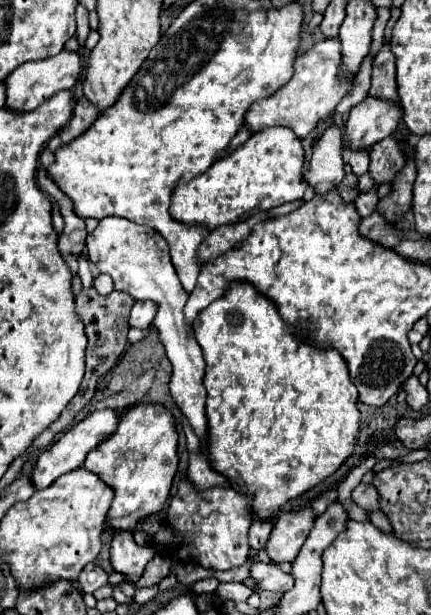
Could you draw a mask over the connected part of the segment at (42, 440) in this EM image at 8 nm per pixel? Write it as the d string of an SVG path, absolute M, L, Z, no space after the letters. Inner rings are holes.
M87 288L81 294L77 294L75 304L77 304L77 314L83 318L85 332L87 332L87 338L89 338L89 346L87 346L87 370L85 370L79 394L71 400L71 404L67 404L67 408L61 412L61 416L31 444L29 450L37 450L37 448L49 446L53 442L53 438L63 434L73 424L77 412L95 396L97 380L103 374L107 374L117 364L117 360L121 358L121 354L127 348L127 332L129 332L129 324L127 322L129 322L131 306L135 304L135 300L131 296L127 296L125 292L117 292L117 290L113 290L107 296L101 296L101 294L95 292L95 288Z

